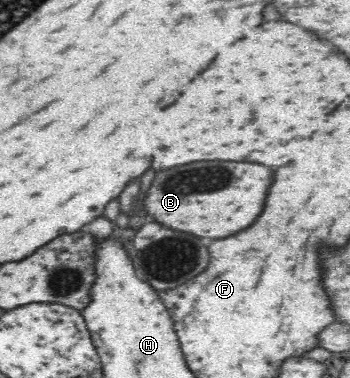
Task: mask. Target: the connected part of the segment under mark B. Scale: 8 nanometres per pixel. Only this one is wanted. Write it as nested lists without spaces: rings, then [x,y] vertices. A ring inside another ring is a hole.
[[[193,162],[161,170],[155,174],[151,188],[145,194],[145,210],[153,220],[165,228],[187,232],[199,238],[227,238],[255,222],[259,210],[263,210],[263,198],[267,196],[267,186],[271,184],[271,170],[267,166],[251,162]]]

